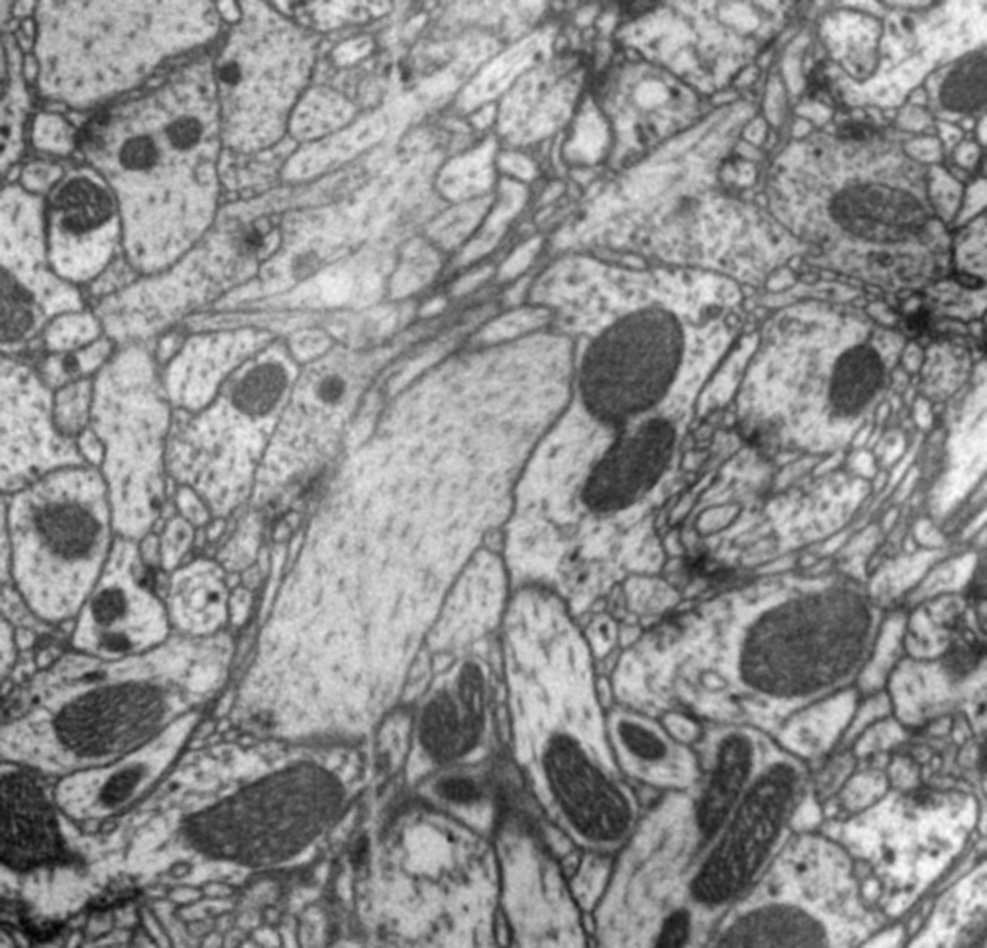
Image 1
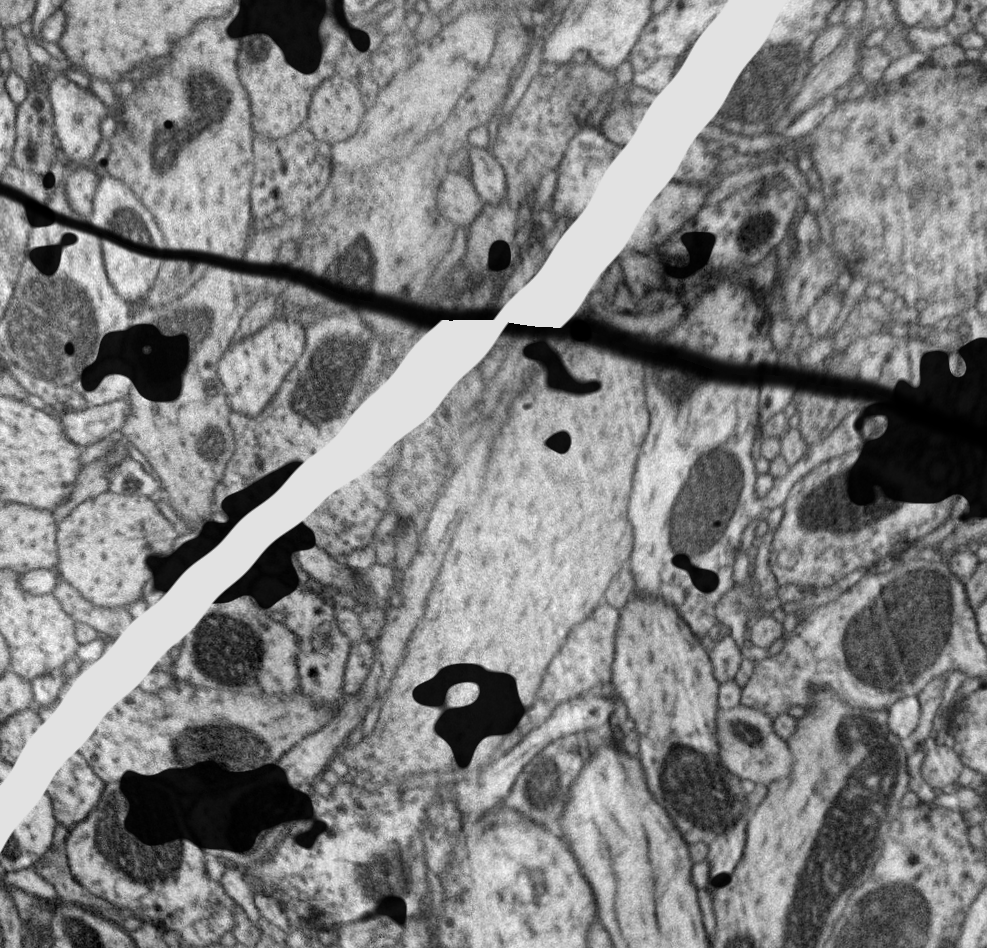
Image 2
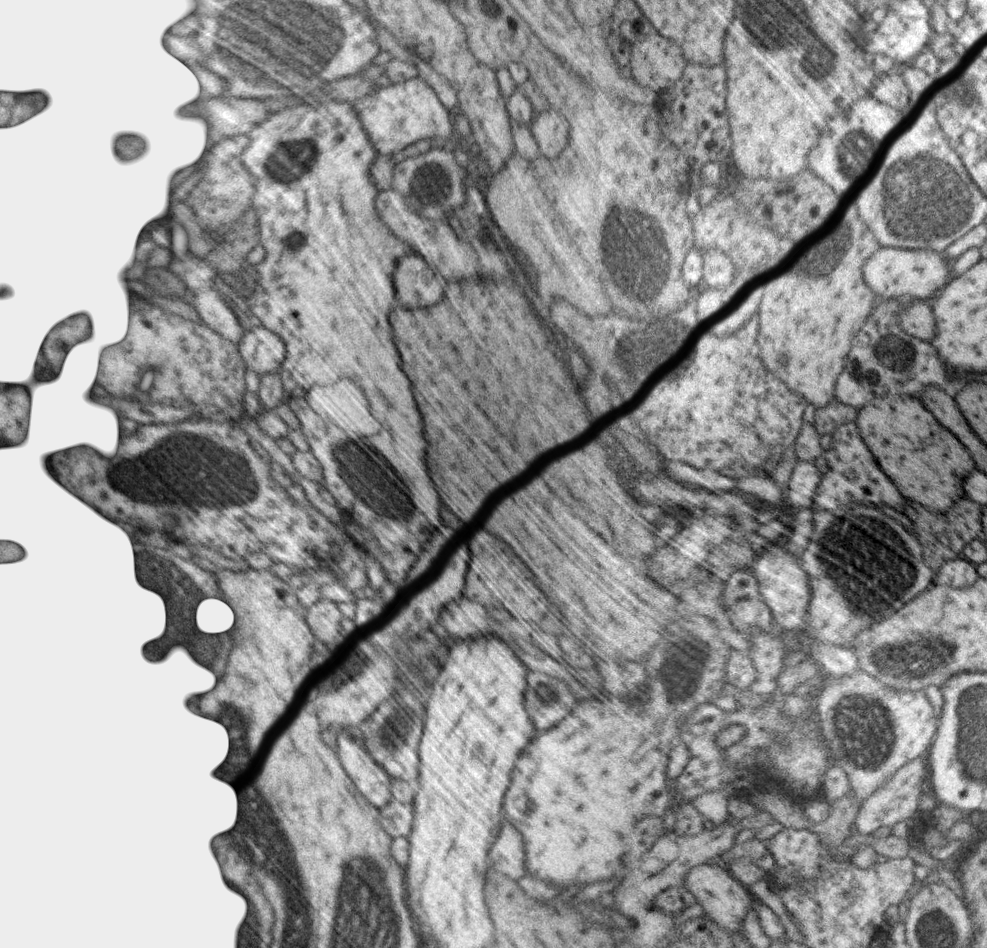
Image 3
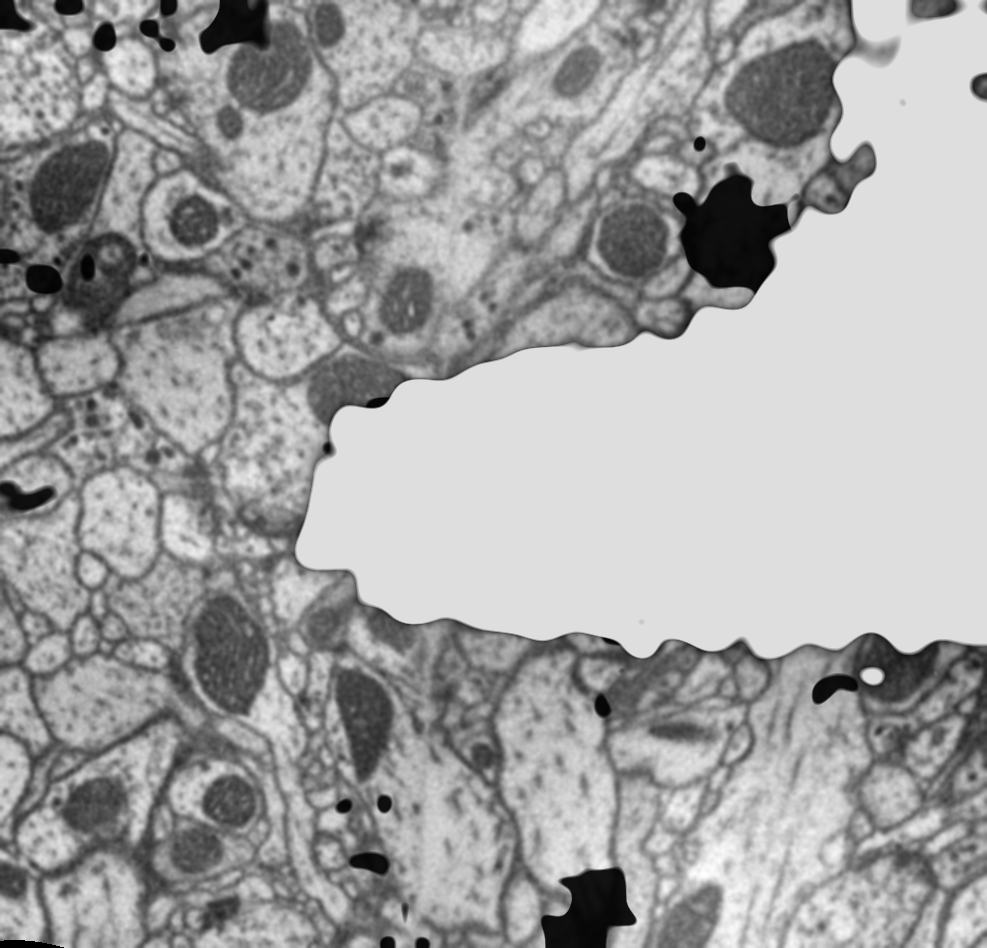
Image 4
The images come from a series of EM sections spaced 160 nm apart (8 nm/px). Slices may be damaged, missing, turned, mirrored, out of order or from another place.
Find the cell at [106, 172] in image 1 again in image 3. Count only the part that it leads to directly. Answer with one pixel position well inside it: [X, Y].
[795, 56]

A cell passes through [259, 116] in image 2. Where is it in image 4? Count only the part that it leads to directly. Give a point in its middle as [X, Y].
[366, 40]

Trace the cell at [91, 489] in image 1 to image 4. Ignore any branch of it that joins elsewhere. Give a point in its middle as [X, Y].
[118, 521]

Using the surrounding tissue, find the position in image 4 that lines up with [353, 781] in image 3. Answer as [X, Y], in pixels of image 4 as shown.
[689, 846]

